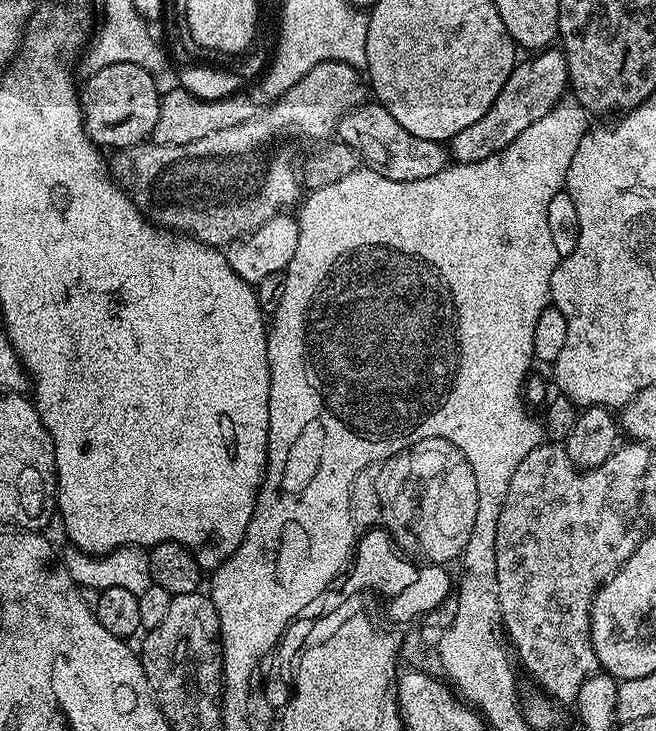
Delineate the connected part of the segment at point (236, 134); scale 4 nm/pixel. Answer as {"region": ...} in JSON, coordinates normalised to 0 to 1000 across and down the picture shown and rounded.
{"region":[[[498,82],[466,100],[438,129],[416,141],[421,144],[395,152],[370,170],[329,179],[314,189],[280,196],[274,201],[224,192],[201,202],[181,204],[172,209],[172,219],[169,215],[169,237],[184,253],[213,260],[227,285],[224,289],[229,293],[232,290],[232,298],[245,311],[288,320],[294,327],[323,338],[346,338],[447,279],[460,260],[454,224],[450,224],[453,201],[476,192],[498,193],[511,182],[520,159],[556,141],[558,115],[552,104],[549,111],[549,104],[544,94],[520,82]]]}

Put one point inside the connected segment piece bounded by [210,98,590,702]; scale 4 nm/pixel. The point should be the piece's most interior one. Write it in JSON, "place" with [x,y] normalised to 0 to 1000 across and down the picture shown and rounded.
{"place":[622,425]}

